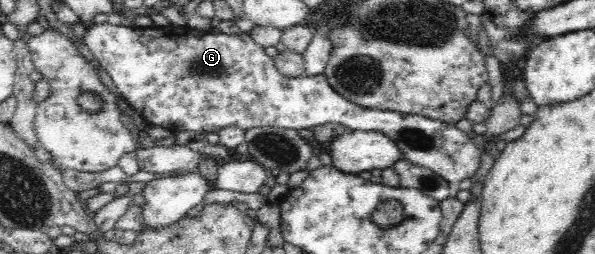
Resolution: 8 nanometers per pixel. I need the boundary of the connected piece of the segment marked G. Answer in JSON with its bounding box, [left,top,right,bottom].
[82,23,482,187]

